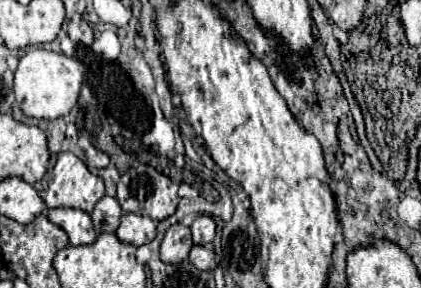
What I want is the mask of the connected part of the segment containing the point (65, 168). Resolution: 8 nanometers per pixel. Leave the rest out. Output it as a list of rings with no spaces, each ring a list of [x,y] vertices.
[[[59,153],[53,177],[45,191],[47,209],[73,207],[91,213],[103,195],[105,185],[101,177],[93,175],[77,155]]]

